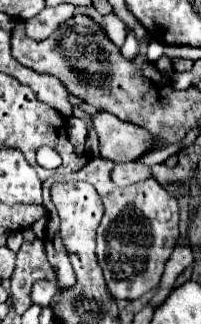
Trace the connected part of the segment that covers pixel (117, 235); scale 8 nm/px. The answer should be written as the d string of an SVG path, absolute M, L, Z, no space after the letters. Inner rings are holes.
M93 157L81 171L63 175L61 179L81 179L97 189L105 205L105 215L97 229L97 259L111 297L133 301L159 285L165 261L179 239L179 205L155 179L117 187L111 181L111 169L111 161Z

